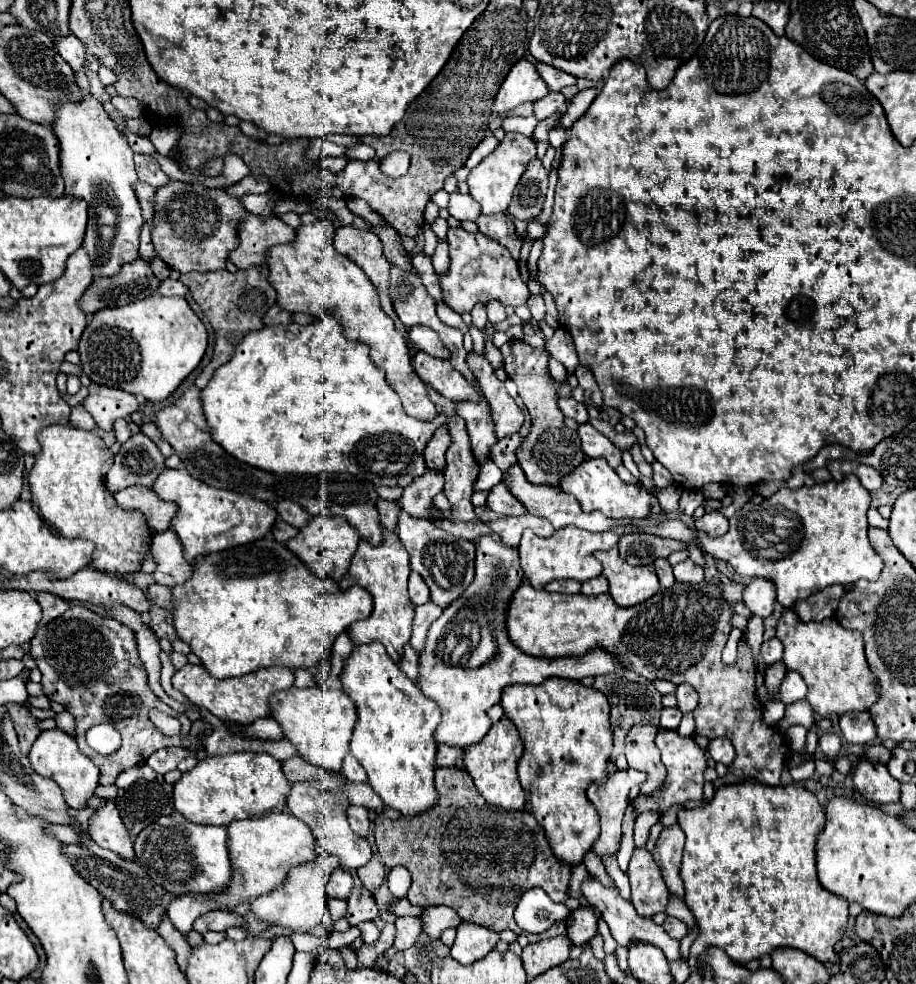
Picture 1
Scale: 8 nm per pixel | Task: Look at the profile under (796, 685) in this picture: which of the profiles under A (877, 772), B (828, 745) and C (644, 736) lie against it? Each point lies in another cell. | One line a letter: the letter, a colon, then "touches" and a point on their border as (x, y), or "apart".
A: apart
B: apart
C: apart

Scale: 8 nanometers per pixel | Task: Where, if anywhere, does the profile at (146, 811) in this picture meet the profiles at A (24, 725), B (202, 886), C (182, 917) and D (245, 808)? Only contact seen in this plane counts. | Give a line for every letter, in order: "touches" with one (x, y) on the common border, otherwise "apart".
A: apart
B: touches (152, 822)
C: apart
D: touches (172, 798)

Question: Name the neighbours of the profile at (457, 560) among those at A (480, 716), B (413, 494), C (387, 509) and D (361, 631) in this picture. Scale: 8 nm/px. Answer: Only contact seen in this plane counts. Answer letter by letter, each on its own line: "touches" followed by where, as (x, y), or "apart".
A: touches (471, 581)
B: touches (417, 517)
C: touches (397, 521)
D: touches (405, 550)

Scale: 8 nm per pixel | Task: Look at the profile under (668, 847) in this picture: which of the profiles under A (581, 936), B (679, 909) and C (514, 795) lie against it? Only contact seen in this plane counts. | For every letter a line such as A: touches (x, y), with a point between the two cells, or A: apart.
A: apart
B: touches (676, 896)
C: apart

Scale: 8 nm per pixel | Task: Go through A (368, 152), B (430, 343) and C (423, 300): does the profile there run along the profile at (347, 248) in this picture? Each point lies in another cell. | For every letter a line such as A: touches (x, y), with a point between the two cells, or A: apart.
A: apart
B: touches (411, 340)
C: touches (392, 302)

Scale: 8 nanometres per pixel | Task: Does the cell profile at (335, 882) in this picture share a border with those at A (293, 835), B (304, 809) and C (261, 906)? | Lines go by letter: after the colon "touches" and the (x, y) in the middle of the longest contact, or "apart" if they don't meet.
A: apart
B: touches (344, 869)
C: touches (328, 880)

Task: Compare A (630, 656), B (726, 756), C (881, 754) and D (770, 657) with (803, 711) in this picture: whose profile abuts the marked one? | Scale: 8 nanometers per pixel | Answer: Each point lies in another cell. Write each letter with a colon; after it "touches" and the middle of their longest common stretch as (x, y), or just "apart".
A: touches (779, 731)
B: apart
C: apart
D: apart

